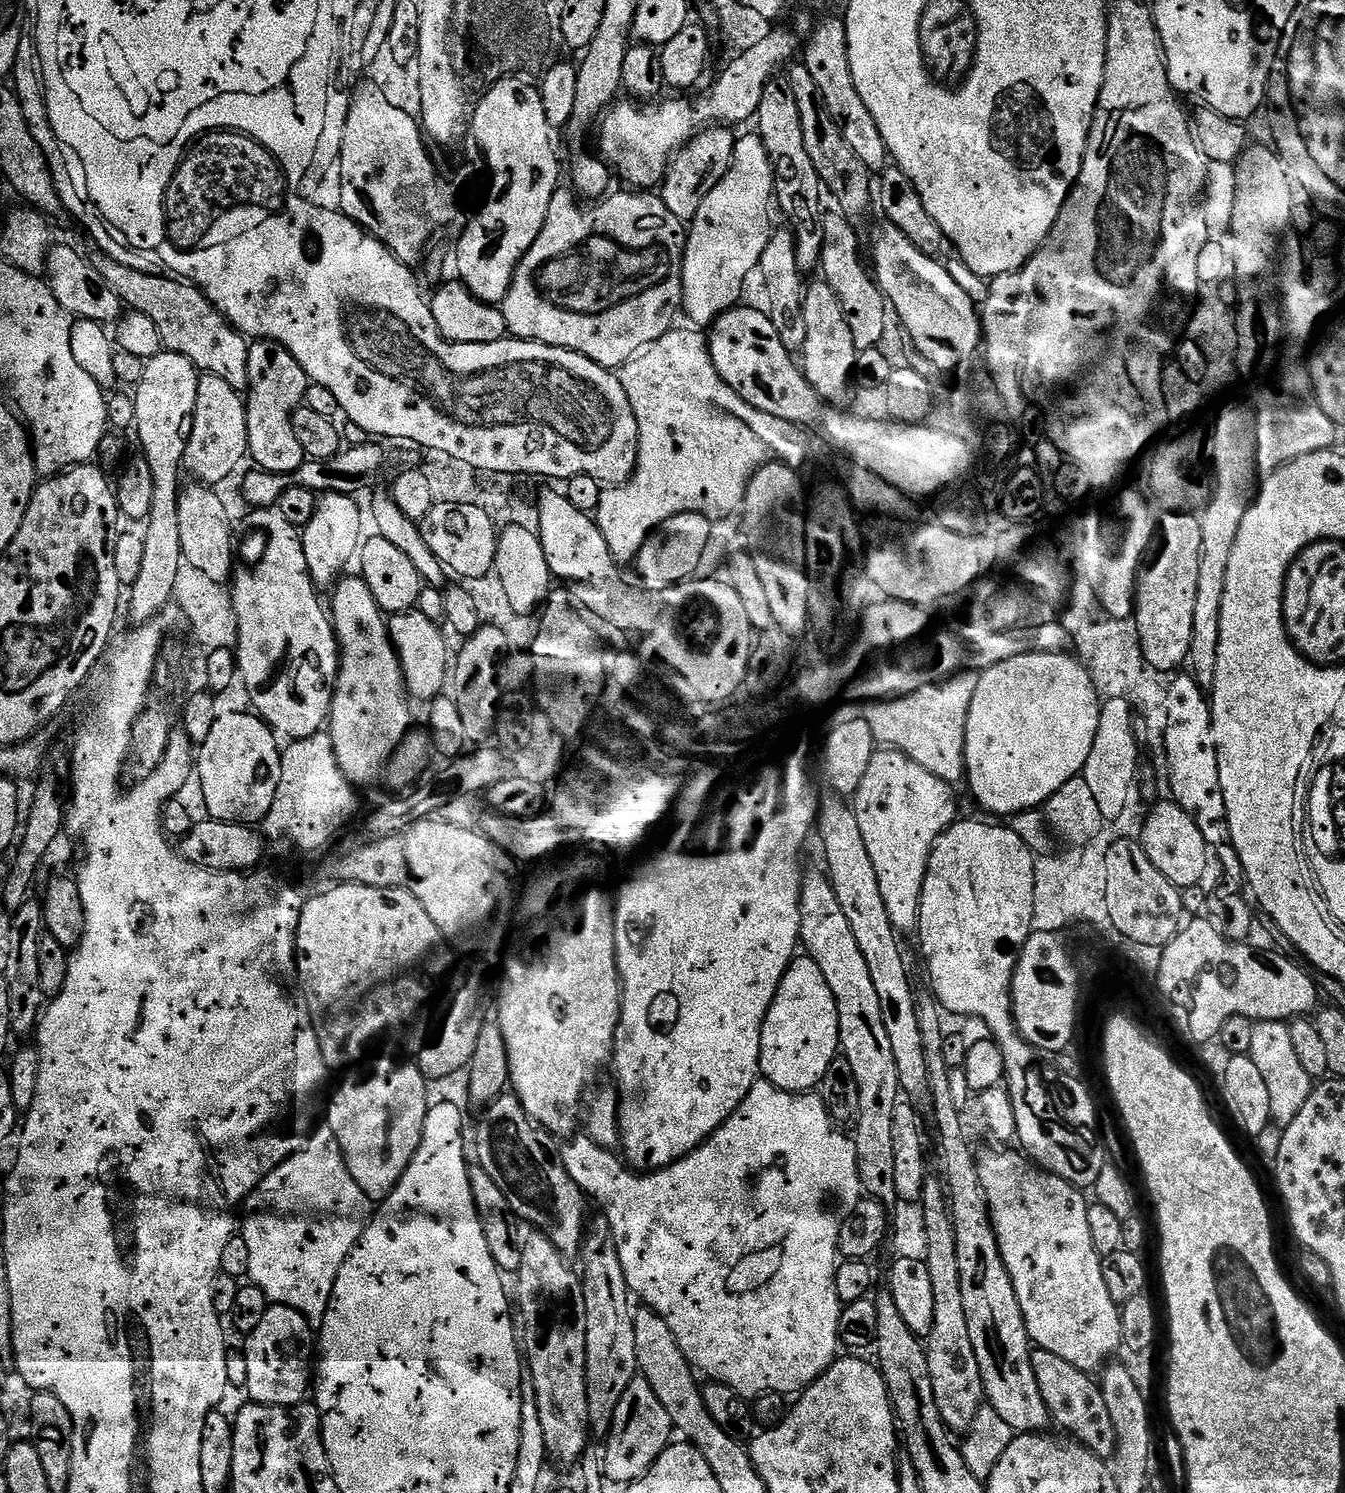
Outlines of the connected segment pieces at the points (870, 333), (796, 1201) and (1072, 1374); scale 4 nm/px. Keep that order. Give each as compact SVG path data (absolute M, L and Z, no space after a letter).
M833 210L833 212L825 211L822 216L822 235L824 237L824 245L822 246L822 254L820 255L820 268L822 269L822 276L823 279L827 280L828 285L834 290L836 294L838 294L838 298L842 302L842 306L844 307L844 313L846 314L846 318L850 322L850 334L854 334L854 346L857 350L863 350L866 348L874 348L877 347L881 343L880 339L884 336L884 331L888 328L888 312L890 316L890 308L889 305L886 303L884 299L884 293L880 291L873 273L869 271L869 269L866 267L864 269L864 264L862 261L860 261L860 240L858 237L856 237L857 229L845 218L843 212L839 210Z
M761 1078L741 1102L739 1110L713 1136L708 1137L695 1152L683 1156L669 1168L659 1168L641 1174L629 1167L613 1151L595 1144L587 1134L573 1135L560 1149L562 1162L570 1178L574 1178L574 1182L578 1182L578 1186L584 1189L585 1197L593 1201L596 1199L604 1211L601 1213L612 1228L612 1237L616 1243L618 1258L622 1262L622 1270L626 1274L629 1293L637 1301L640 1299L639 1303L643 1307L656 1311L664 1319L666 1326L670 1326L682 1354L686 1354L689 1364L697 1373L705 1372L709 1381L730 1386L742 1397L757 1398L768 1393L799 1394L834 1363L838 1356L836 1351L842 1348L842 1305L836 1289L840 1228L845 1219L852 1216L859 1206L862 1189L856 1145L839 1131L841 1129L834 1123L819 1095L784 1092Z
M1045 1348L1033 1351L1032 1362L1051 1419L1060 1423L1071 1439L1090 1449L1099 1460L1111 1461L1116 1450L1116 1431L1099 1383L1089 1373L1078 1370L1078 1366L1070 1366L1070 1362L1058 1358L1058 1354L1050 1354Z

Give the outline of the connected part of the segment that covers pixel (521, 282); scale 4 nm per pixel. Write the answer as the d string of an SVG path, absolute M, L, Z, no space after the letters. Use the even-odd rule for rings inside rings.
M557 187L554 198L550 202L550 210L546 214L546 222L538 234L536 241L530 246L528 253L520 259L516 273L512 275L512 285L502 302L507 331L518 340L537 340L540 344L549 344L555 348L568 348L571 352L582 354L604 368L618 370L632 357L635 352L642 350L650 342L662 338L662 334L671 332L677 323L684 302L684 287L682 286L682 270L684 269L684 247L688 241L685 221L679 220L666 206L666 202L652 190L628 190L632 192L616 192L597 199L589 208L576 204L578 196L567 187Z

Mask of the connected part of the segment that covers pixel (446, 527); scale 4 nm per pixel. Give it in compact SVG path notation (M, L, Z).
M446 502L433 503L432 509L419 521L419 526L426 546L434 550L434 558L442 561L449 573L457 572L465 576L460 578L468 581L480 580L487 572L493 571L498 528L492 523L493 517L488 516L481 506Z

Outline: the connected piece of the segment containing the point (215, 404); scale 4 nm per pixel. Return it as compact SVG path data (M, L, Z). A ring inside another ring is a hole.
M201 375L198 382L198 402L190 421L190 427L186 435L186 454L184 455L184 468L199 483L205 486L220 486L224 479L239 466L248 456L248 435L246 434L246 410L244 409L246 400L241 393L234 390L234 386L222 382L222 378Z

